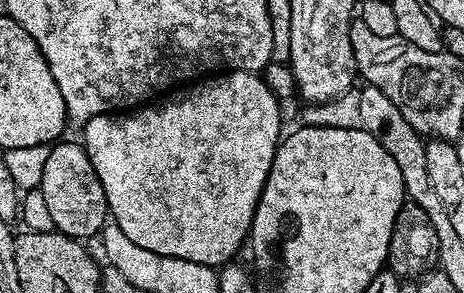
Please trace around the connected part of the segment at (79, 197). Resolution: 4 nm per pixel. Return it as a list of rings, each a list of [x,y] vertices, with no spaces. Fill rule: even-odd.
[[[59,141],[50,148],[38,190],[45,199],[53,227],[64,236],[86,240],[86,237],[105,227],[109,213],[108,203],[88,152],[81,143],[66,141]]]

